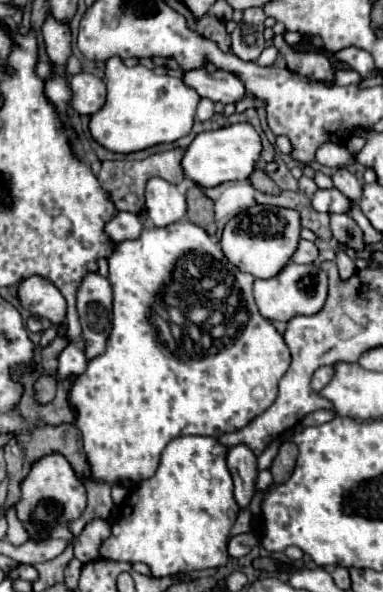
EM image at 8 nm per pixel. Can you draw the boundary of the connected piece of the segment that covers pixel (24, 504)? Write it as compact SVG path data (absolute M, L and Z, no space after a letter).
M58 453L46 455L44 459L40 459L40 461L32 467L30 475L26 477L26 481L22 483L22 499L20 499L20 503L16 505L16 515L18 515L18 519L20 519L20 521L30 521L30 513L32 513L34 507L36 507L38 503L42 503L42 501L54 501L54 503L58 503L58 505L62 507L62 515L60 515L58 523L70 523L70 521L78 519L80 513L82 513L84 507L86 507L86 491L84 491L84 485L76 479L70 463L68 463L62 455L58 455Z

